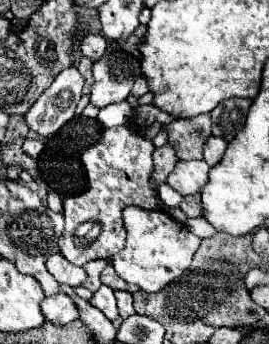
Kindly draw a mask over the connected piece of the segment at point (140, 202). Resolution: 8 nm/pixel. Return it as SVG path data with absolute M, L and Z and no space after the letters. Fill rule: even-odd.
M76 116L66 130L46 140L44 150L36 158L40 178L50 190L56 190L64 202L66 228L60 236L62 256L84 266L90 260L112 258L124 246L122 208L142 206L158 210L158 192L150 184L154 142L146 140L136 126L122 124L106 128L98 120Z

